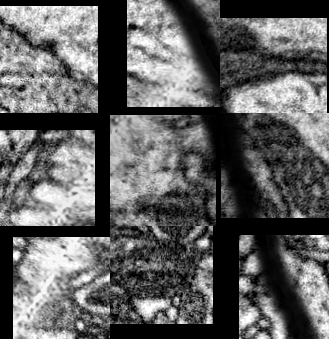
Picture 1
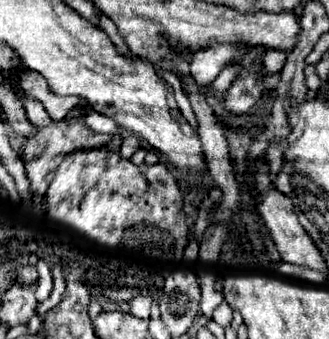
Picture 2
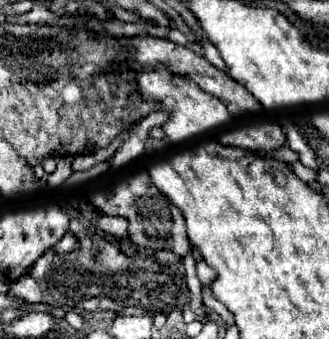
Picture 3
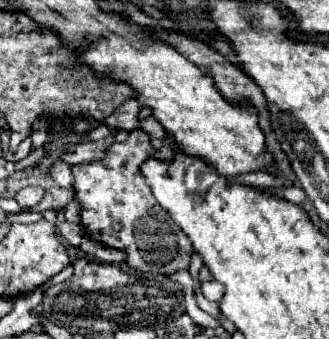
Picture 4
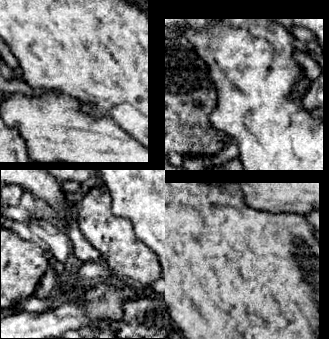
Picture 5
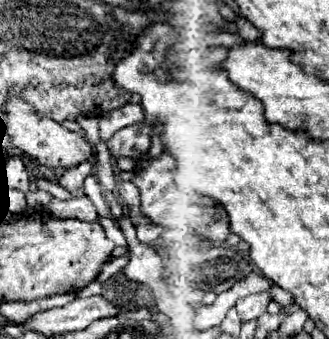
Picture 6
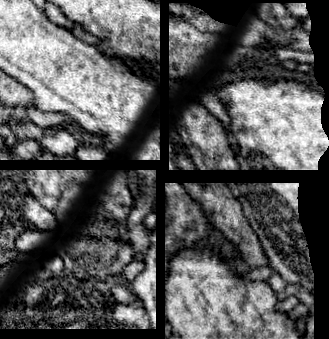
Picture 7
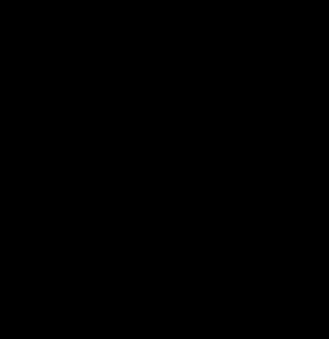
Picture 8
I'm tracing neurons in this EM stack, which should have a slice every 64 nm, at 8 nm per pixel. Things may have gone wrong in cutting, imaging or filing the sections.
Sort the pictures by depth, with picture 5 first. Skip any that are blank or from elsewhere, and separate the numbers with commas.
5, 6, 3, 4, 1, 7, 2

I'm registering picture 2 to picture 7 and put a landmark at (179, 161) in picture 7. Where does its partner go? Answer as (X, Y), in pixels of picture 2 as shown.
(215, 168)

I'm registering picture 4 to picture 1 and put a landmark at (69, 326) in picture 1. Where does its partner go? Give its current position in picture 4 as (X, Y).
(33, 332)

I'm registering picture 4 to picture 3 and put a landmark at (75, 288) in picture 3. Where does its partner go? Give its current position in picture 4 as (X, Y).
(79, 308)

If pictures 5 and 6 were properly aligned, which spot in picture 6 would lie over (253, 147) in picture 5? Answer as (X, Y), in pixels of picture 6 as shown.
(152, 103)

